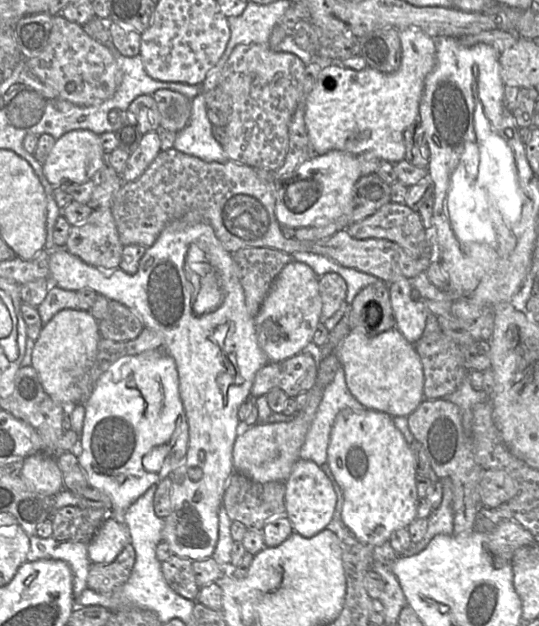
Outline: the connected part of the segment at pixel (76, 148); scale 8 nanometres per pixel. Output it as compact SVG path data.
M90 130L70 131L56 140L48 157L42 163L45 178L53 187L83 184L97 179L97 173L104 166L105 151L99 135Z

